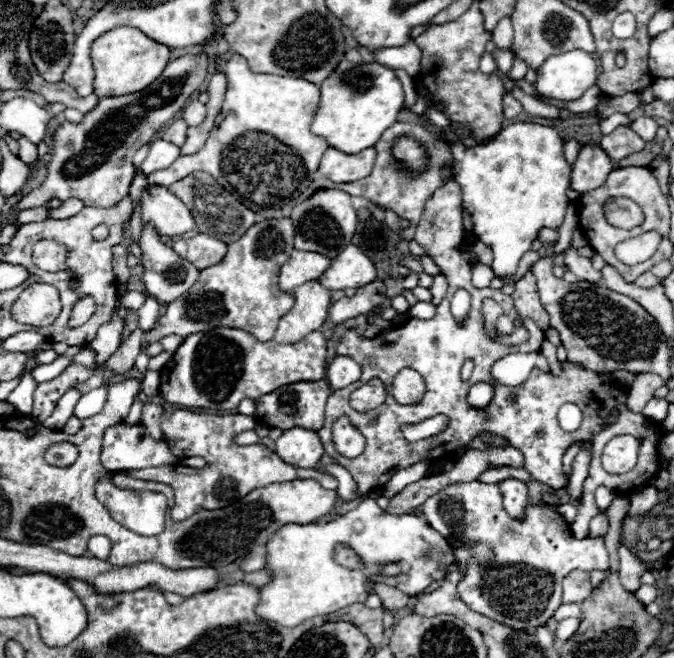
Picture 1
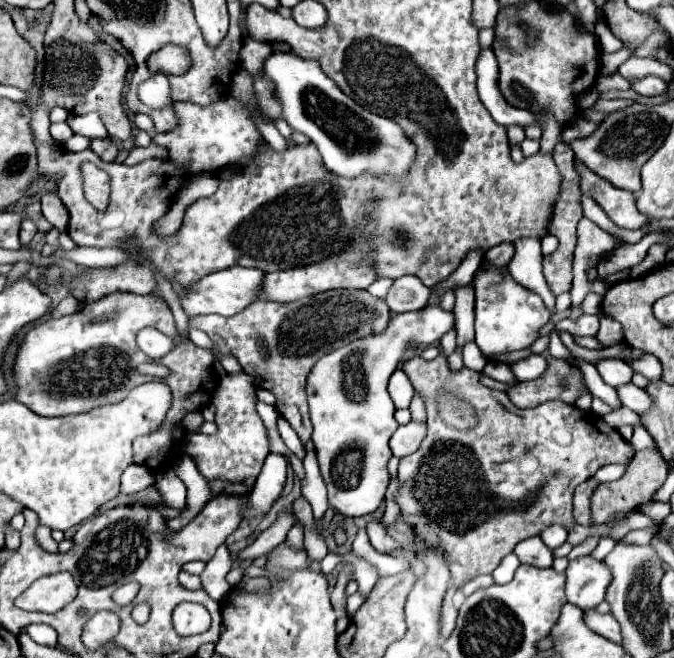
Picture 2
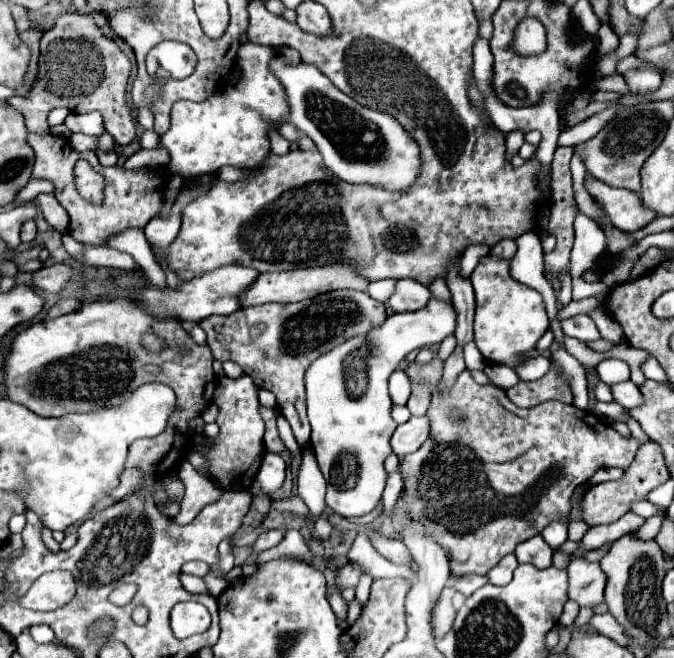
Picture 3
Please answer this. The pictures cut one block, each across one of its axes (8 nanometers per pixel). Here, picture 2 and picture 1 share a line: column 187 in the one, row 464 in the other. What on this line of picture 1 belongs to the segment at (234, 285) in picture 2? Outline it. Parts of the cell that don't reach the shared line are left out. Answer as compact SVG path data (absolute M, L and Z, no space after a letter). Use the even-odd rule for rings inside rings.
M296 426L282 432L282 436L276 440L274 452L288 464L312 468L316 462L322 460L324 446L318 432Z

